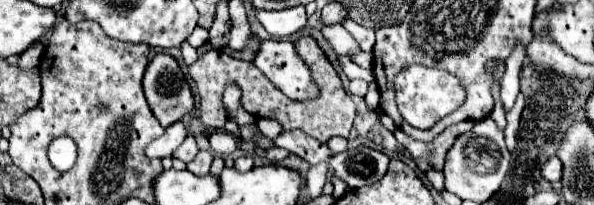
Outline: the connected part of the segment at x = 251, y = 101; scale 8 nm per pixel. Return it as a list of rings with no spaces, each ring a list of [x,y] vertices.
[[[301,36],[295,42],[295,50],[301,56],[301,60],[309,66],[311,80],[319,88],[319,94],[315,98],[299,100],[299,102],[287,98],[281,90],[273,88],[273,84],[265,78],[263,72],[259,72],[255,68],[255,64],[245,62],[245,60],[237,60],[229,52],[223,52],[223,50],[203,52],[197,58],[197,62],[193,62],[189,66],[189,76],[197,82],[199,96],[201,96],[201,120],[203,120],[203,124],[209,128],[215,128],[215,130],[221,130],[225,126],[225,122],[229,120],[229,110],[223,104],[223,92],[229,84],[237,84],[241,94],[243,94],[241,106],[249,114],[253,114],[255,118],[273,118],[283,126],[283,130],[299,128],[319,142],[327,142],[331,136],[349,138],[353,118],[355,118],[355,104],[353,104],[351,96],[345,92],[337,70],[333,68],[333,64],[329,62],[329,58],[325,56],[325,52],[321,50],[321,46],[317,44],[317,40],[313,36]]]

